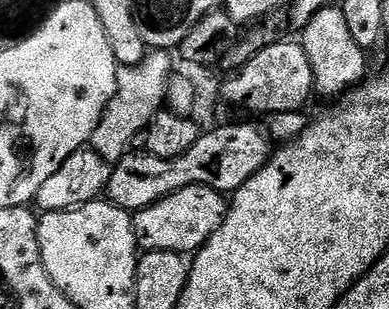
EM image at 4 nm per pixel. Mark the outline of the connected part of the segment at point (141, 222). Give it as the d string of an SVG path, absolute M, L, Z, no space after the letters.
M207 186L180 188L180 192L172 192L172 196L164 196L164 200L133 215L134 239L142 252L155 250L190 256L212 237L216 228L220 228L220 224L226 219L227 209L228 198L221 190Z

